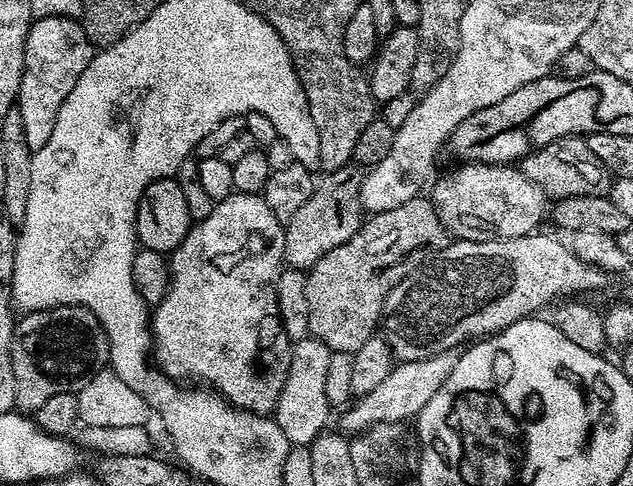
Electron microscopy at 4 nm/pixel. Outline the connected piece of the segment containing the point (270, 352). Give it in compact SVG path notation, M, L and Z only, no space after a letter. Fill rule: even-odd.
M233 193L226 200L215 203L206 216L206 220L195 223L188 235L178 244L178 248L170 255L170 273L168 275L168 291L161 302L155 303L150 314L150 325L152 327L152 341L154 343L154 358L161 362L169 375L177 376L181 374L184 378L193 378L193 383L203 384L211 388L221 398L231 402L240 410L249 410L252 414L271 415L278 404L278 396L286 384L286 376L290 372L290 356L292 355L293 342L286 336L286 328L280 319L280 309L278 308L278 296L276 295L276 285L280 279L280 273L286 268L284 261L284 226L270 212L270 204L260 194L238 194Z

